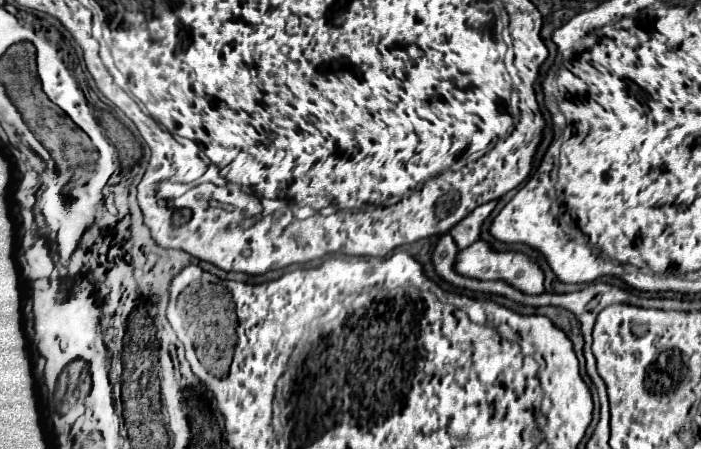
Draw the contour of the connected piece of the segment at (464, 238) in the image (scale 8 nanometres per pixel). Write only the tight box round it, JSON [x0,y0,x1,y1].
[452,201,498,249]

